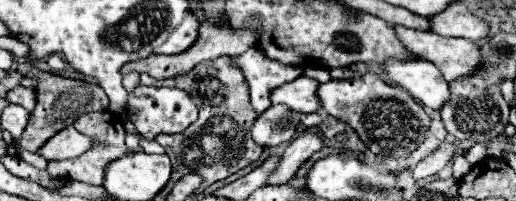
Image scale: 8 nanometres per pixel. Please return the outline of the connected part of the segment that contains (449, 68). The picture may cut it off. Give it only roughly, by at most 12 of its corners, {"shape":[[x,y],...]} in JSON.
{"shape":[[404,26],[412,54],[436,64],[448,82],[482,68],[480,46]]}

